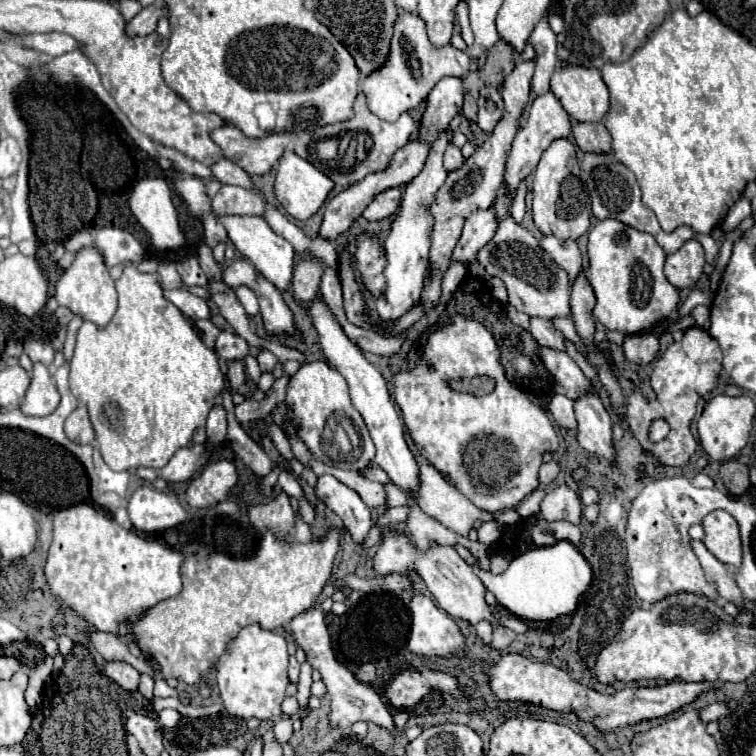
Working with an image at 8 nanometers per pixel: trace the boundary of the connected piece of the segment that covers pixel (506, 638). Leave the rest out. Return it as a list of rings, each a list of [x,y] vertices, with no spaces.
[[[497,628],[497,630],[493,632],[493,648],[495,648],[497,652],[503,652],[503,648],[507,648],[515,638],[517,638],[517,634],[511,632],[509,628]]]

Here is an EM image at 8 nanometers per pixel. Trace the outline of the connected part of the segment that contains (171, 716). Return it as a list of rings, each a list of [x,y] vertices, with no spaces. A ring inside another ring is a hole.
[[[167,708],[167,710],[163,710],[159,714],[159,724],[161,724],[163,730],[175,728],[179,724],[179,720],[181,720],[181,712],[179,710],[173,710],[173,708]]]

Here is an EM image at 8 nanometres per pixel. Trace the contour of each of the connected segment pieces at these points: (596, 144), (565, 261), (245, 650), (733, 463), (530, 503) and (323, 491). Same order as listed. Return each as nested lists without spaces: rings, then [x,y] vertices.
[[[577,124],[573,128],[573,136],[577,146],[583,152],[593,154],[613,154],[611,150],[611,134],[607,134],[607,128],[599,124]]]
[[[545,236],[541,240],[541,248],[553,256],[553,260],[567,270],[569,278],[573,280],[581,270],[581,252],[575,240],[561,240],[555,236]]]
[[[249,624],[231,638],[225,648],[225,654],[215,662],[217,686],[225,710],[231,716],[249,720],[251,716],[259,720],[275,718],[281,714],[281,702],[285,698],[285,688],[289,686],[287,678],[287,642],[283,636],[261,628],[259,624]]]
[[[727,460],[721,464],[719,476],[723,478],[723,484],[727,486],[727,490],[735,496],[741,496],[747,488],[749,488],[749,470],[745,464],[741,464],[739,460]]]
[[[537,488],[535,492],[531,492],[519,506],[517,506],[517,512],[521,514],[521,518],[531,518],[531,516],[537,516],[539,514],[539,504],[543,500],[545,492],[541,488]]]
[[[329,474],[319,476],[315,490],[319,500],[323,500],[327,508],[331,508],[337,516],[341,516],[351,538],[359,546],[363,546],[373,526],[373,518],[365,502],[359,498],[359,494]]]

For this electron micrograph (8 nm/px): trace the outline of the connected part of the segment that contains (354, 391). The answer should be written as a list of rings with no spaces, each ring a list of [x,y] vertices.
[[[313,300],[309,304],[307,312],[313,316],[313,326],[321,338],[323,354],[345,376],[345,380],[349,384],[353,406],[361,412],[361,416],[369,428],[369,434],[371,434],[373,444],[377,448],[375,462],[387,472],[391,482],[407,498],[407,490],[411,490],[411,486],[415,486],[415,474],[419,474],[419,466],[417,466],[417,460],[415,460],[411,448],[405,442],[405,424],[403,424],[403,420],[401,420],[401,416],[399,416],[399,412],[389,396],[385,378],[379,374],[379,370],[371,362],[365,360],[363,352],[345,336],[343,328],[339,326],[335,316],[329,312],[329,308],[321,300]]]

